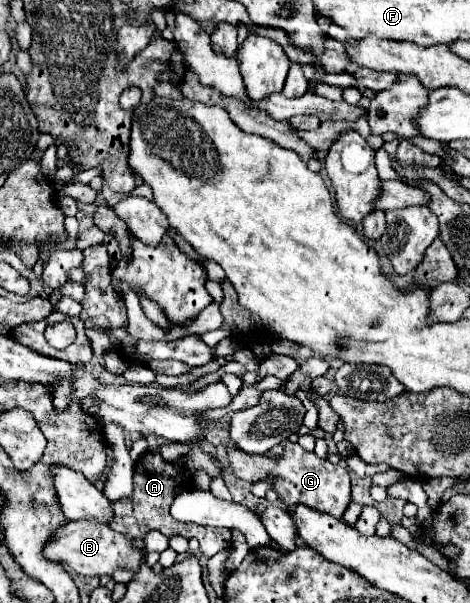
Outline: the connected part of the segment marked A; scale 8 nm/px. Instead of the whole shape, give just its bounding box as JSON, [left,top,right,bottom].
[109,447,231,557]

